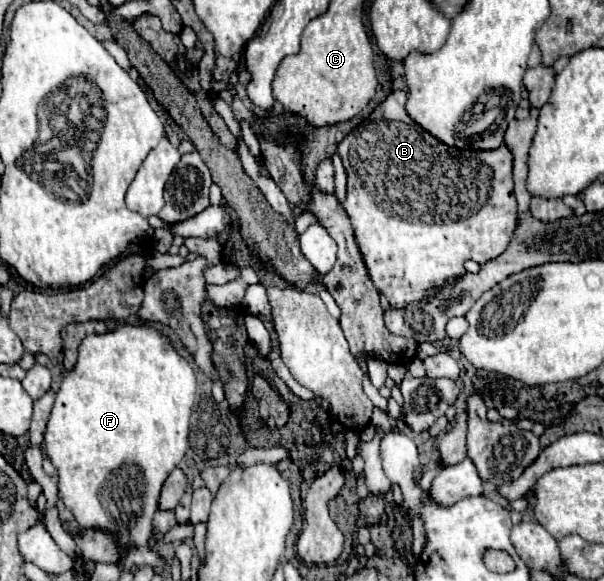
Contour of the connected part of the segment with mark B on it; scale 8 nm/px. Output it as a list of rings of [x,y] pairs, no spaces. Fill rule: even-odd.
[[[402,90],[388,94],[362,124],[338,144],[338,154],[348,176],[344,210],[352,218],[368,274],[392,308],[420,302],[432,286],[442,286],[448,278],[464,274],[464,260],[468,258],[484,264],[502,254],[516,224],[512,152],[506,144],[488,152],[450,148],[424,132],[406,114],[406,100],[408,94]]]

